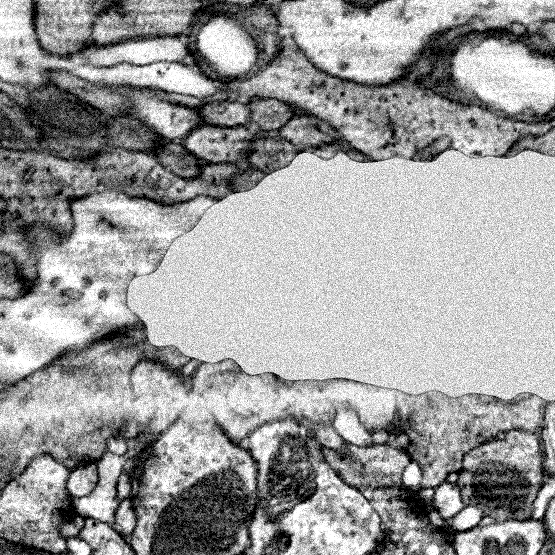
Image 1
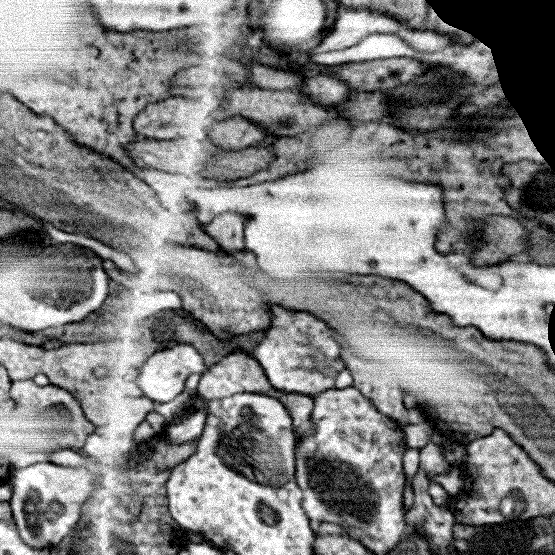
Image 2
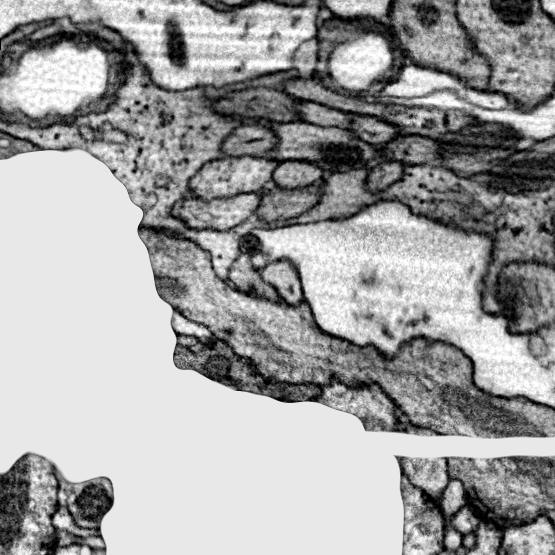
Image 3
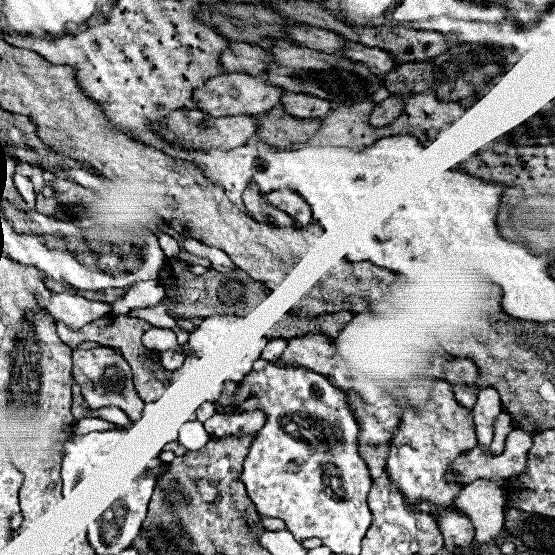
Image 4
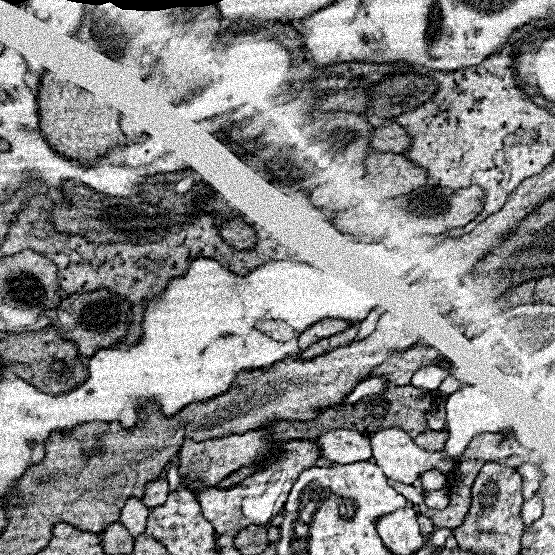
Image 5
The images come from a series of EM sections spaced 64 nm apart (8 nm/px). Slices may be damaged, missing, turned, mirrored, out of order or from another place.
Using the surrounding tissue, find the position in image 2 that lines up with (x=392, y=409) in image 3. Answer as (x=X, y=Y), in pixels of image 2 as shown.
(x=343, y=347)

